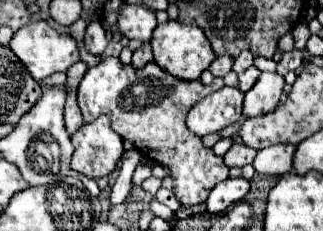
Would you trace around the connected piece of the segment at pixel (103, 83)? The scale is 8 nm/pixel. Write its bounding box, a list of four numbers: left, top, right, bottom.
[78,58,228,206]

